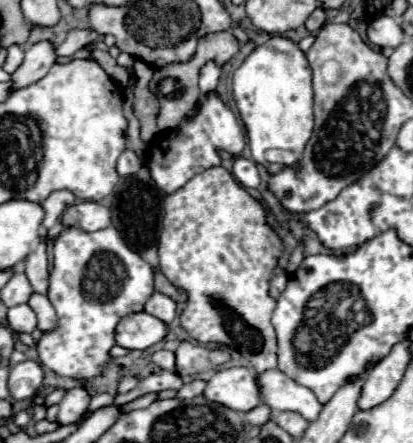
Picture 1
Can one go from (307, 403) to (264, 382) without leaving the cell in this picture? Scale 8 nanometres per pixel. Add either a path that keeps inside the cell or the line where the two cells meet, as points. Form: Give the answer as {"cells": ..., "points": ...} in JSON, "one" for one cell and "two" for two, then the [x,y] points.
{"cells":"one","points":[[282,395]]}

